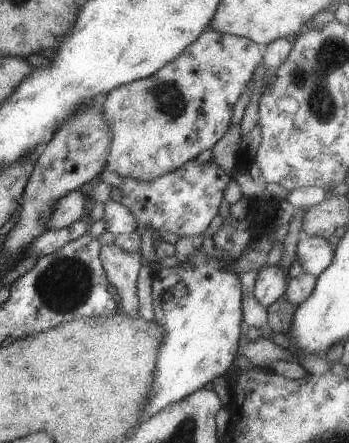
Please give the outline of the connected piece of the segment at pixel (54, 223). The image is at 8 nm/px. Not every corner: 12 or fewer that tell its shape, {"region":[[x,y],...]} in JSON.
{"region":[[80,189],[55,202],[45,231],[63,229],[86,218],[88,196]]}

